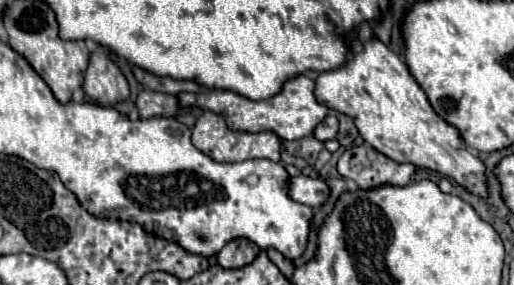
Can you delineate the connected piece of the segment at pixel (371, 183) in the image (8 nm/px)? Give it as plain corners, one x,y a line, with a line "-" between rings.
370,144
348,148
338,160
338,174
354,180
360,190
372,190
386,184
408,186
414,178
412,164
396,164

